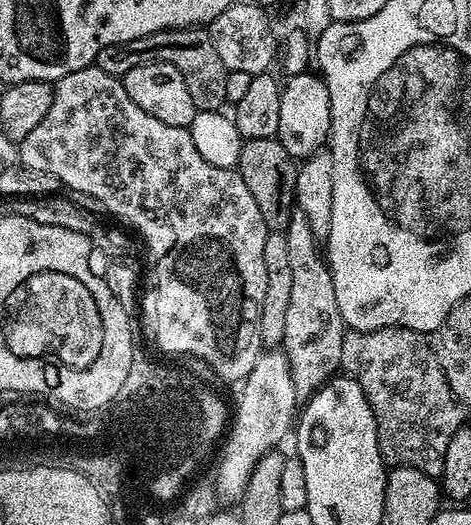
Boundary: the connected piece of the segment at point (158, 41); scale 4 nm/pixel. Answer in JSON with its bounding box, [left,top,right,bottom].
[96,28,228,112]

